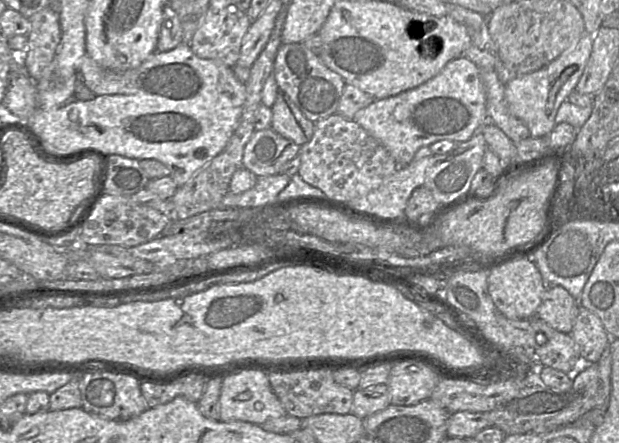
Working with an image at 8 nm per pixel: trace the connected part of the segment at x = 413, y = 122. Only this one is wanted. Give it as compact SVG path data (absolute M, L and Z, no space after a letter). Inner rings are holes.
M464 56L457 57L427 82L398 95L375 100L358 111L353 120L385 147L398 167L406 166L419 148L440 140L467 141L487 122L482 71Z

